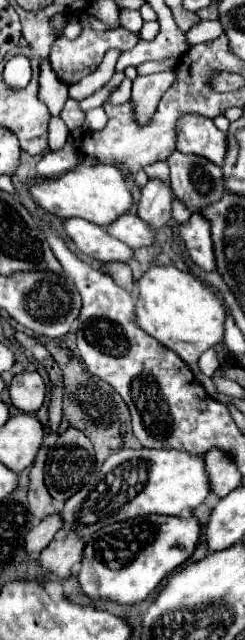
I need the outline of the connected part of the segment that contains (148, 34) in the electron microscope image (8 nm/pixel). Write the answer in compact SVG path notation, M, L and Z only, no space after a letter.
M157 21L144 22L139 32L139 36L140 36L140 39L142 40L151 41L156 37L158 33L159 33L159 24Z

